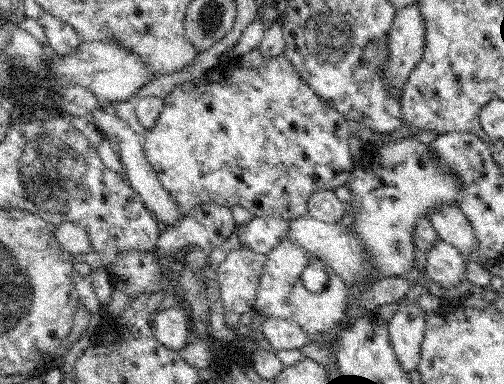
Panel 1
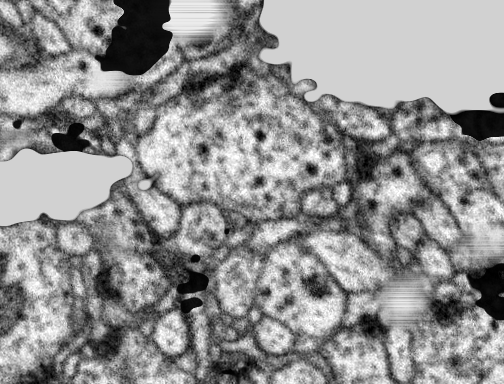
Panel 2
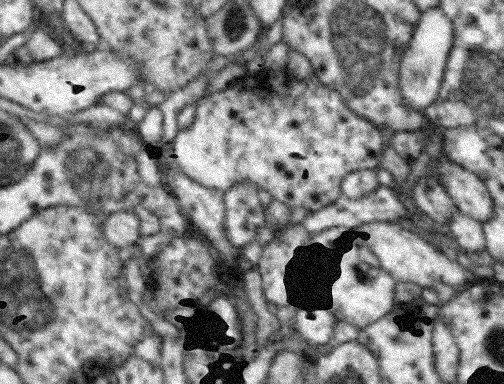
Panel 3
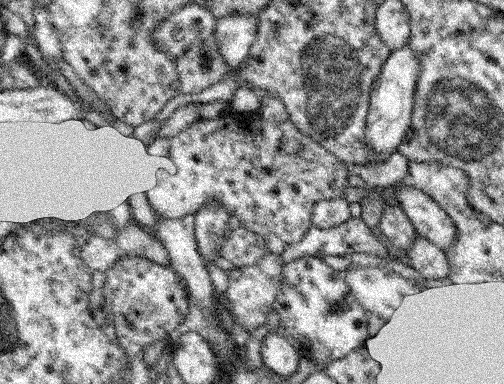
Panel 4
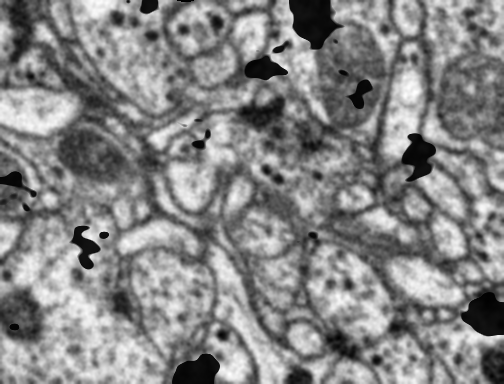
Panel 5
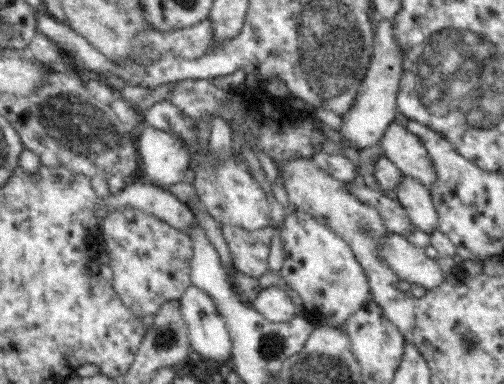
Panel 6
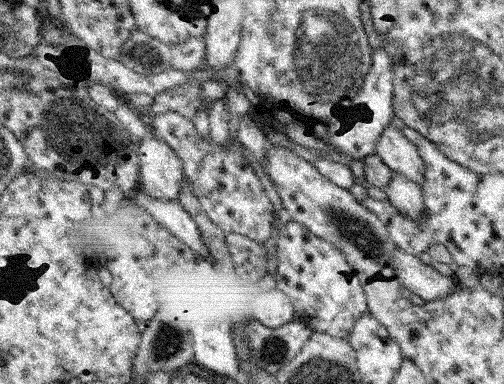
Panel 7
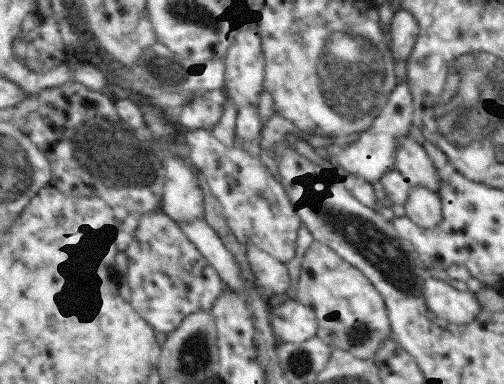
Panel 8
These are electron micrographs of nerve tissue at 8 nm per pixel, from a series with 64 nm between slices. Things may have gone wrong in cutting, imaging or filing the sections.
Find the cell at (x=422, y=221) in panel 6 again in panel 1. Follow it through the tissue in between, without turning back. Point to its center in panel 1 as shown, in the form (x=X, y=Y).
(x=446, y=266)

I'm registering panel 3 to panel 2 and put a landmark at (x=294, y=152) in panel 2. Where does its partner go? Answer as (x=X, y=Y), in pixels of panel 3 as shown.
(x=333, y=139)

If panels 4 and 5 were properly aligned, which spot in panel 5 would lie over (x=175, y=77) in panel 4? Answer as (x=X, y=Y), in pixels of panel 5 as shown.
(x=194, y=67)

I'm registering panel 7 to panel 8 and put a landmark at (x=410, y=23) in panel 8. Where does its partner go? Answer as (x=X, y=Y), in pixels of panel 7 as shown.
(x=386, y=5)

